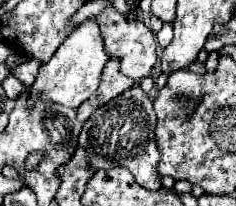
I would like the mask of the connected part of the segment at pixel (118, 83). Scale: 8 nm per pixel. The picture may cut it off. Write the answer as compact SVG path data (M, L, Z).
M110 58L108 64L106 64L106 68L104 68L104 72L102 72L100 88L94 92L94 96L90 96L90 100L86 100L78 108L78 120L84 122L90 116L90 112L94 112L102 104L110 102L112 98L116 98L124 90L132 88L132 84L134 84L134 80L130 80L128 76L122 76L122 72L120 72L120 60Z

